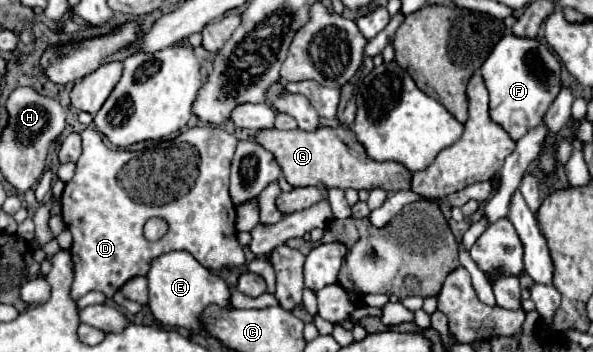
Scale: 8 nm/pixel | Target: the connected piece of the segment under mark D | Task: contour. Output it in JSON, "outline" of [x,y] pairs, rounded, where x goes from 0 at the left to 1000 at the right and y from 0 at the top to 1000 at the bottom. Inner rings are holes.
{"outline":[[[334,358],[239,432],[185,426],[175,415],[169,375],[155,364],[145,364],[135,386],[138,443],[128,460],[128,489],[101,563],[105,619],[125,670],[125,693],[118,705],[125,744],[121,852],[132,852],[152,824],[175,830],[179,847],[189,847],[192,830],[202,824],[219,790],[246,784],[253,767],[253,739],[293,710],[320,716],[351,767],[371,767],[378,756],[398,761],[415,744],[411,710],[398,682],[398,585],[384,551],[388,466],[401,403],[391,381],[364,358]],[[260,614],[280,625],[283,659],[270,682],[250,688],[239,648],[246,625]]]}

